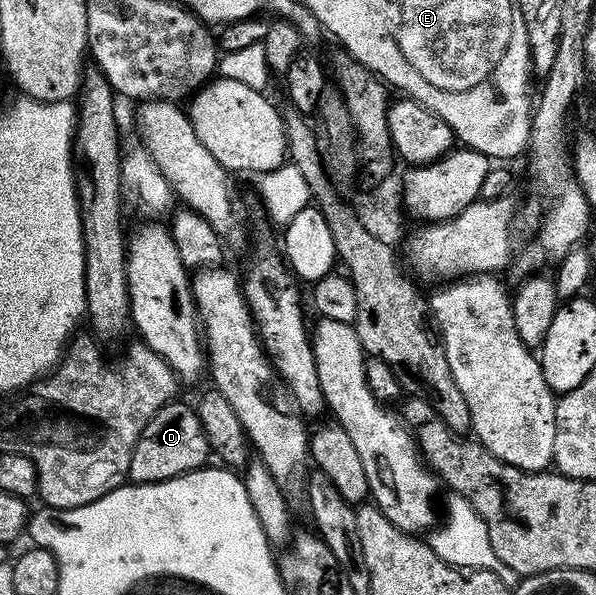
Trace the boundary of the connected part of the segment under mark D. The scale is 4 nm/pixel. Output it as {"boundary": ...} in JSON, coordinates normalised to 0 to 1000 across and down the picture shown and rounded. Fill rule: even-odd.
{"boundary":[[[289,676],[270,682],[270,689],[263,689],[263,696],[250,703],[243,723],[237,723],[213,792],[218,812],[262,813],[272,807],[307,800],[346,782],[351,755],[344,723],[337,723],[334,699],[319,677],[300,677]]]}

